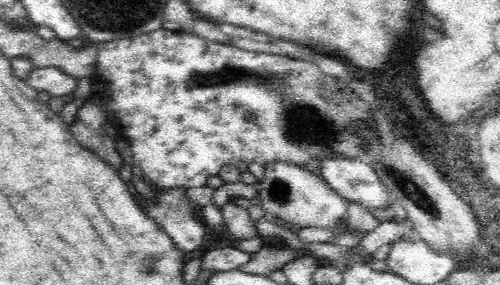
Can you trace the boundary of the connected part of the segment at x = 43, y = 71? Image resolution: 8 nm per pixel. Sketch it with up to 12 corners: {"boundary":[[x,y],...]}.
{"boundary":[[55,66],[33,68],[25,83],[52,97],[78,90],[77,78]]}

